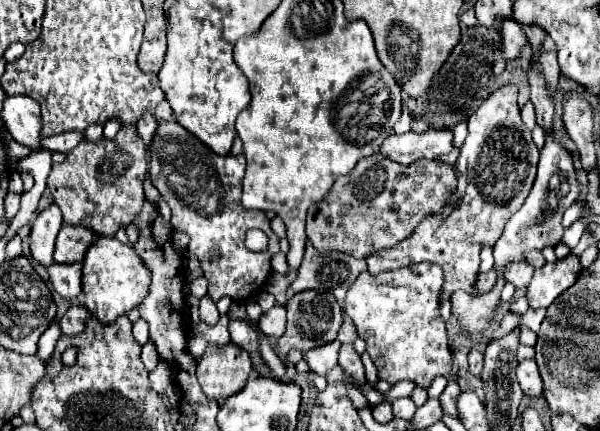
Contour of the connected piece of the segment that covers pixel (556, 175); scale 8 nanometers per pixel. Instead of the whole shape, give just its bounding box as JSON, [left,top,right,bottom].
[494,130,580,286]

